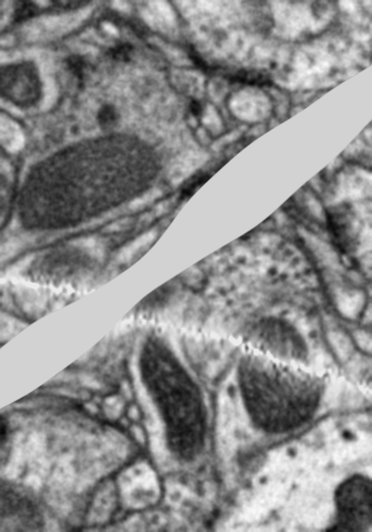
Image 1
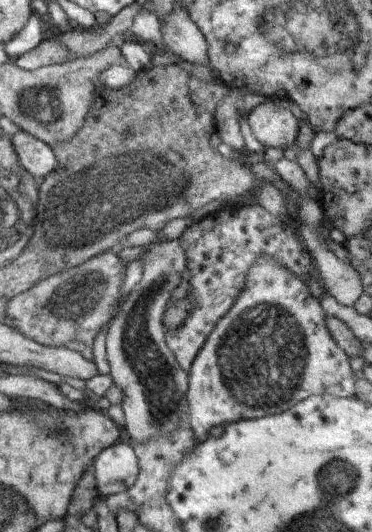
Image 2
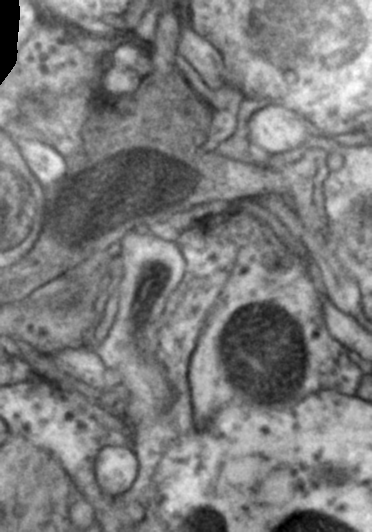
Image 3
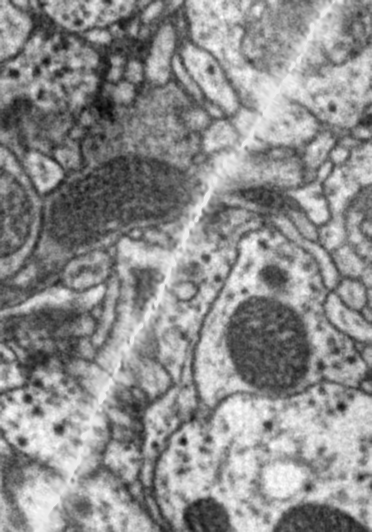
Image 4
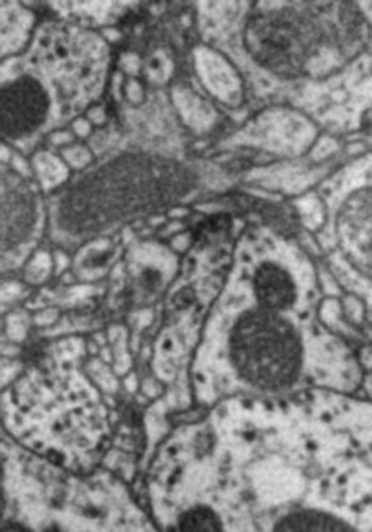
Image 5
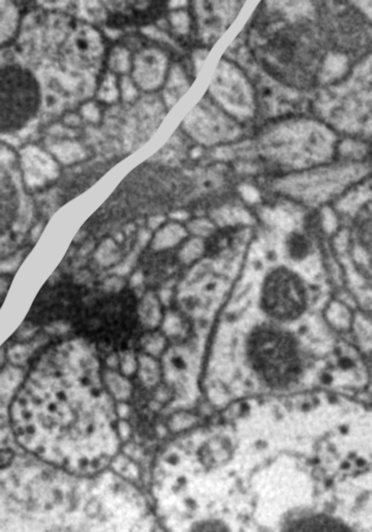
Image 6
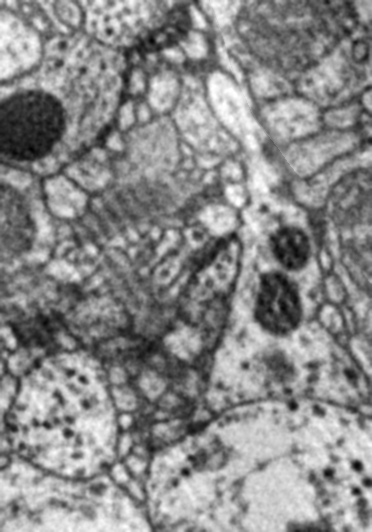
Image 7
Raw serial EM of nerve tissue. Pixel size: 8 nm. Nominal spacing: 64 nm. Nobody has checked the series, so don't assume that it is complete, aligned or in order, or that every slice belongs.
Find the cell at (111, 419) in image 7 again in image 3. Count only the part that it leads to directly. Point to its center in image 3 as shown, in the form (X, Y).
(52, 418)

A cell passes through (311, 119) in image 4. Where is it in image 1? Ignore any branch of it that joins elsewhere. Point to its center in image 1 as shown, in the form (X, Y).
(249, 105)

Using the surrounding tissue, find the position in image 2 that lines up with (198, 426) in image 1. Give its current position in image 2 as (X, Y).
(174, 404)

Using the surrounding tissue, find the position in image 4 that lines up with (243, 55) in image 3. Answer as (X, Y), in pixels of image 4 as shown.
(239, 62)

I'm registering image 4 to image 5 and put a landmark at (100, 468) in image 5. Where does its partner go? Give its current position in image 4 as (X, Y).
(103, 461)

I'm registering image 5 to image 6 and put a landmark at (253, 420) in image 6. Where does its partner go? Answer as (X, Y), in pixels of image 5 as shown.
(242, 412)

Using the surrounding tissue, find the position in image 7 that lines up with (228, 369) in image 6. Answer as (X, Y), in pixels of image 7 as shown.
(227, 378)

